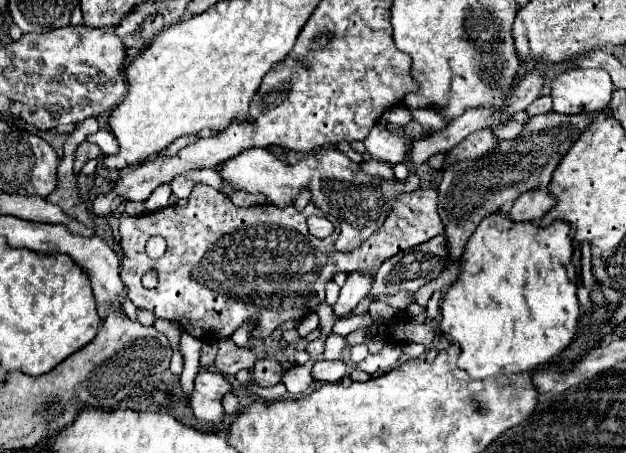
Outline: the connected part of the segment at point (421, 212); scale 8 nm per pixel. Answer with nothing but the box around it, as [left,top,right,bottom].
[119,182,443,342]

